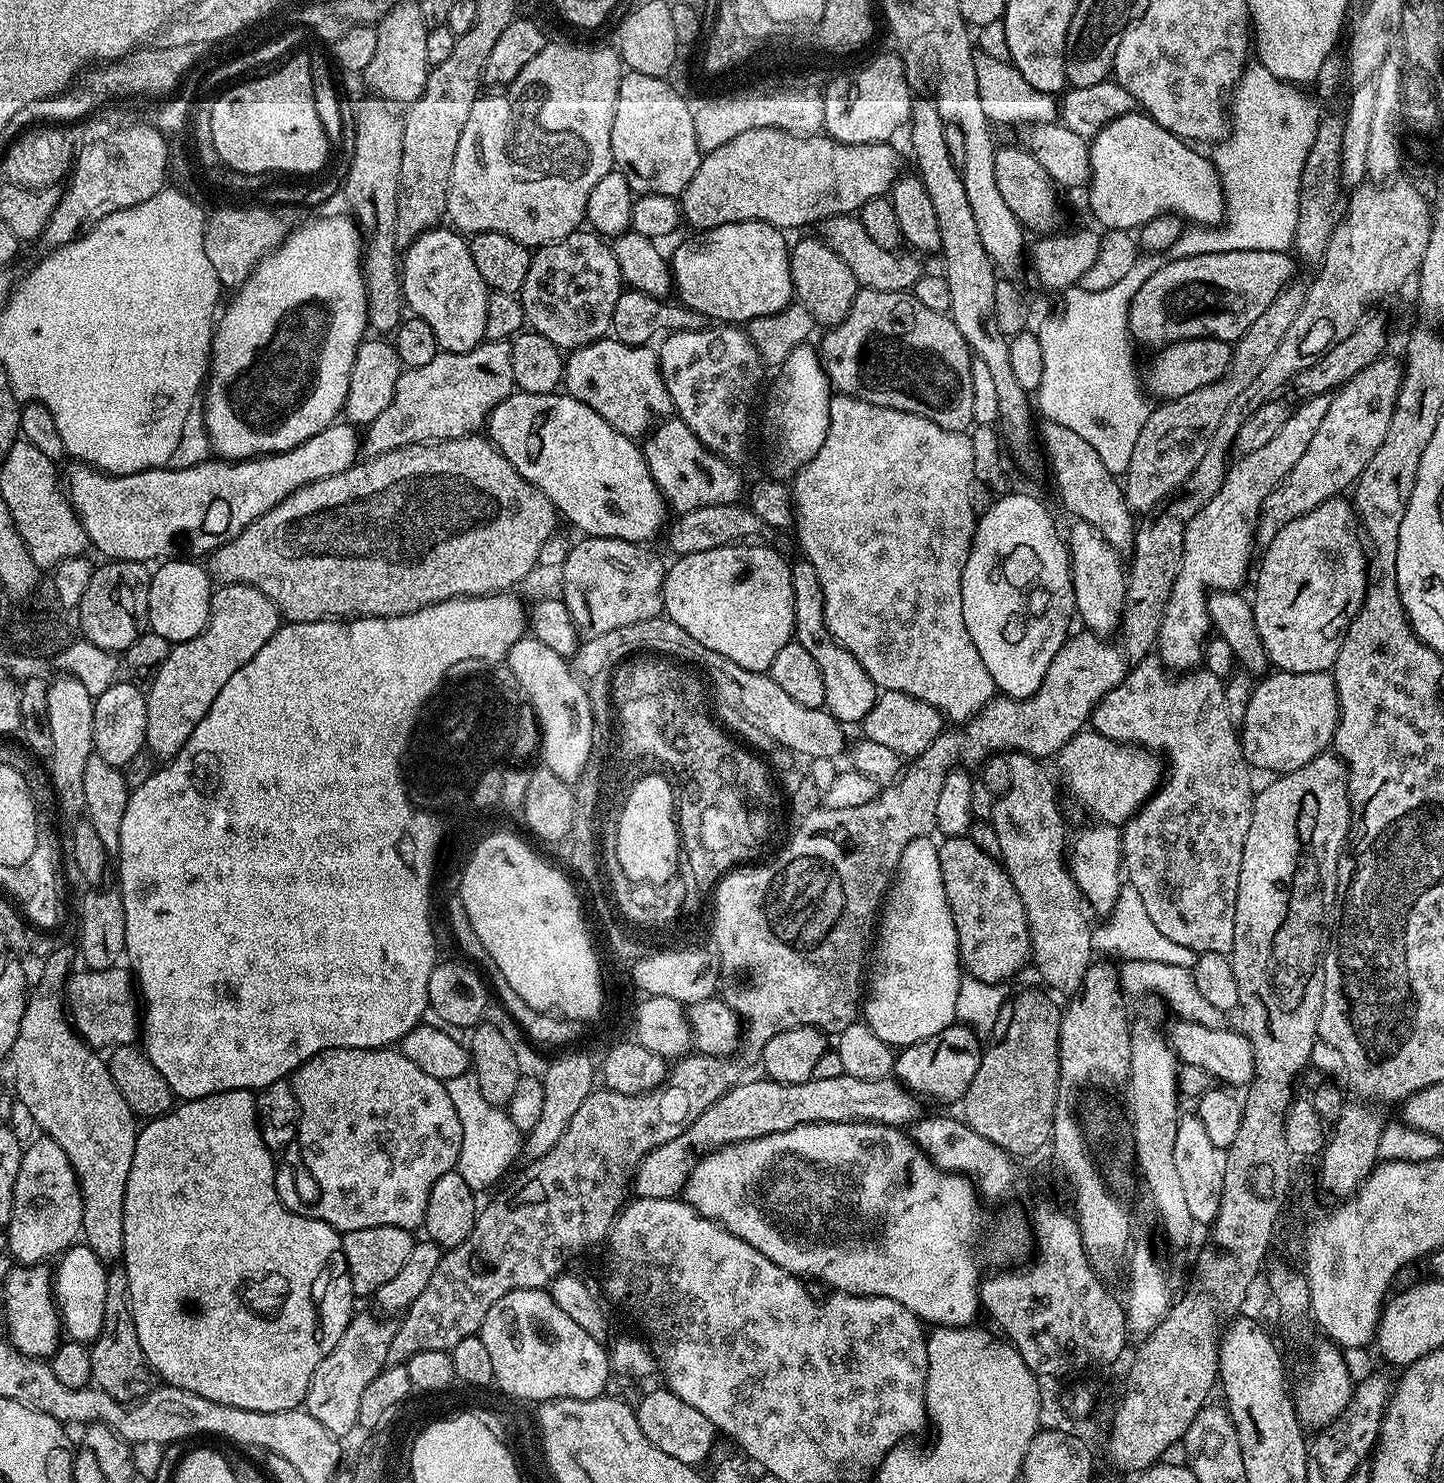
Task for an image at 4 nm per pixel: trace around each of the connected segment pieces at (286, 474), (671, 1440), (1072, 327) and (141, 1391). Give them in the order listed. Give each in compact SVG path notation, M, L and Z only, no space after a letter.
M337 422L314 434L314 438L306 438L306 442L285 452L271 452L268 456L255 456L253 460L209 458L185 469L165 466L125 476L113 476L93 468L91 464L72 462L68 473L63 473L62 480L66 485L68 501L86 530L89 545L93 549L97 548L108 560L159 561L168 554L163 552L171 550L176 536L192 536L192 544L198 551L211 554L226 542L238 538L238 534L242 534L250 522L274 510L274 506L281 504L302 486L342 474L357 463L362 452L362 440L358 432L356 436L356 432L353 425Z
M659 1386L653 1392L648 1392L640 1400L640 1405L635 1405L634 1411L638 1418L638 1426L642 1426L642 1434L658 1446L670 1458L678 1458L678 1462L686 1462L693 1466L700 1466L700 1463L707 1461L717 1447L718 1433L710 1418L706 1414L694 1410L690 1402L682 1402L667 1387Z
M1144 254L1114 286L1106 290L1084 290L1079 286L1068 288L1062 296L1064 305L1060 313L1038 328L1042 342L1042 386L1035 392L1034 400L1039 415L1041 412L1045 421L1066 426L1066 430L1074 430L1074 434L1086 438L1086 442L1098 450L1098 458L1102 458L1106 470L1117 478L1123 477L1130 466L1134 442L1138 442L1138 434L1142 434L1142 426L1146 426L1150 411L1149 397L1142 391L1141 383L1139 386L1136 382L1136 364L1132 361L1134 341L1128 331L1128 311L1134 294L1142 290L1142 282L1146 282L1146 278L1150 278L1161 263L1159 255Z
M122 1266L108 1268L106 1311L102 1314L102 1330L99 1338L90 1347L90 1366L95 1387L121 1402L135 1402L152 1391L154 1373L142 1350L142 1342L138 1342L138 1326L134 1326L134 1310L130 1298L130 1278L126 1278L126 1270Z

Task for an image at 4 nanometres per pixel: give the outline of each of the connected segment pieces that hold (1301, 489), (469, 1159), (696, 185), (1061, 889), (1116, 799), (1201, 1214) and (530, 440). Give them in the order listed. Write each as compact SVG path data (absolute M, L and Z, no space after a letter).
M1381 358L1366 366L1332 396L1330 410L1326 410L1322 426L1314 430L1306 454L1294 462L1294 470L1290 470L1262 502L1260 520L1256 524L1257 545L1267 546L1274 542L1282 526L1302 518L1302 514L1314 510L1322 502L1339 497L1347 488L1349 491L1362 470L1366 470L1370 458L1378 454L1378 446L1382 446L1382 438L1386 438L1386 430L1390 430L1400 379L1404 376L1403 367L1388 359Z
M474 1074L467 1076L459 1076L458 1078L450 1078L446 1081L448 1085L448 1093L450 1094L450 1102L454 1102L454 1110L458 1110L458 1122L462 1122L462 1150L458 1154L458 1162L456 1163L455 1171L462 1174L463 1180L466 1182L466 1186L470 1186L473 1192L477 1194L483 1194L487 1188L495 1189L500 1179L508 1172L508 1167L516 1160L516 1155L519 1157L522 1152L522 1133L516 1129L514 1122L510 1122L507 1111L504 1108L495 1108L490 1102L486 1102L486 1098L482 1098L482 1090L478 1090L478 1078Z
M777 128L748 130L701 157L698 170L680 195L683 221L700 232L740 221L762 221L789 230L834 216L853 215L874 197L887 195L899 179L900 156L893 146L887 141L840 143L827 134L800 136Z
M1014 752L1008 756L1008 761L1010 790L995 797L992 806L991 821L994 834L998 834L1000 851L998 859L1008 872L1010 882L1014 882L1014 890L1018 890L1018 898L1022 898L1022 906L1026 910L1028 932L1031 934L1033 966L1035 964L1041 978L1049 985L1046 986L1051 991L1056 990L1066 994L1065 996L1077 995L1094 956L1090 944L1092 924L1086 918L1083 896L1068 867L1066 857L1068 833L1066 834L1064 818L1056 800L1058 784L1050 768L1048 773L1048 768L1044 765L1047 763L1043 759L1028 756L1024 752Z
M1082 730L1066 746L1062 746L1054 757L1055 771L1061 785L1068 787L1068 792L1084 808L1089 808L1096 815L1097 821L1113 826L1123 826L1140 808L1145 800L1160 787L1162 783L1162 760L1155 751L1143 746L1118 744L1095 730Z
M1195 1114L1181 1115L1177 1119L1173 1156L1174 1171L1177 1172L1178 1182L1182 1185L1182 1195L1186 1207L1190 1210L1193 1225L1211 1226L1216 1221L1218 1206L1222 1202L1225 1153L1217 1144L1210 1142L1206 1126L1202 1126L1202 1122Z
M556 390L544 394L513 391L488 416L487 439L508 459L510 466L526 478L526 482L534 484L546 498L550 498L557 513L563 519L565 516L580 534L618 538L631 544L652 542L648 540L665 531L670 509L646 466L641 445L633 437L614 430L614 426L610 426L606 418L594 414L590 406L578 402L573 396L559 394Z

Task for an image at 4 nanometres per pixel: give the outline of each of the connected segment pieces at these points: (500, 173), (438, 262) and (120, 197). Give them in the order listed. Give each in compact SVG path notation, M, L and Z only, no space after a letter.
M548 42L503 90L493 91L493 96L477 96L462 138L458 138L454 170L450 170L446 216L452 219L451 227L464 234L506 234L529 250L577 231L586 220L590 190L614 168L610 130L614 130L621 75L622 61L615 47L579 48L576 44Z
M437 226L413 240L405 252L408 253L403 253L402 256L404 303L410 309L411 315L422 318L430 325L430 330L434 330L437 349L446 352L469 352L485 343L486 302L490 289L484 283L482 274L478 274L474 258L470 258L468 240L451 227Z
M139 122L133 128L120 128L86 145L81 152L79 149L70 169L72 185L60 192L60 201L44 228L43 243L48 243L47 247L52 250L61 248L102 222L102 218L138 206L138 202L146 202L146 198L154 198L166 184L170 153L166 141L163 132Z

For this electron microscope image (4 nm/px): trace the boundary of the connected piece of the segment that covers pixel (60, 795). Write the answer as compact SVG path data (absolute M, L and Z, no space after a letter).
M61 675L48 685L46 714L50 730L50 751L46 756L46 771L52 782L55 803L60 803L60 808L66 815L76 818L85 811L86 793L82 781L86 775L86 762L94 755L94 698L82 686L78 677Z

